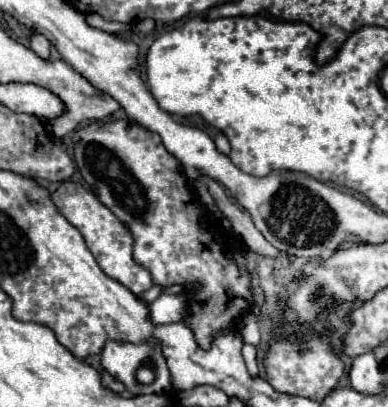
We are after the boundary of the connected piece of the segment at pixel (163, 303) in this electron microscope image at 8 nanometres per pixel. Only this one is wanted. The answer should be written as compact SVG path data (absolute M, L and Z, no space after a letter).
M163 293L151 303L151 319L155 319L155 323L181 321L185 317L185 311L187 311L185 295Z

